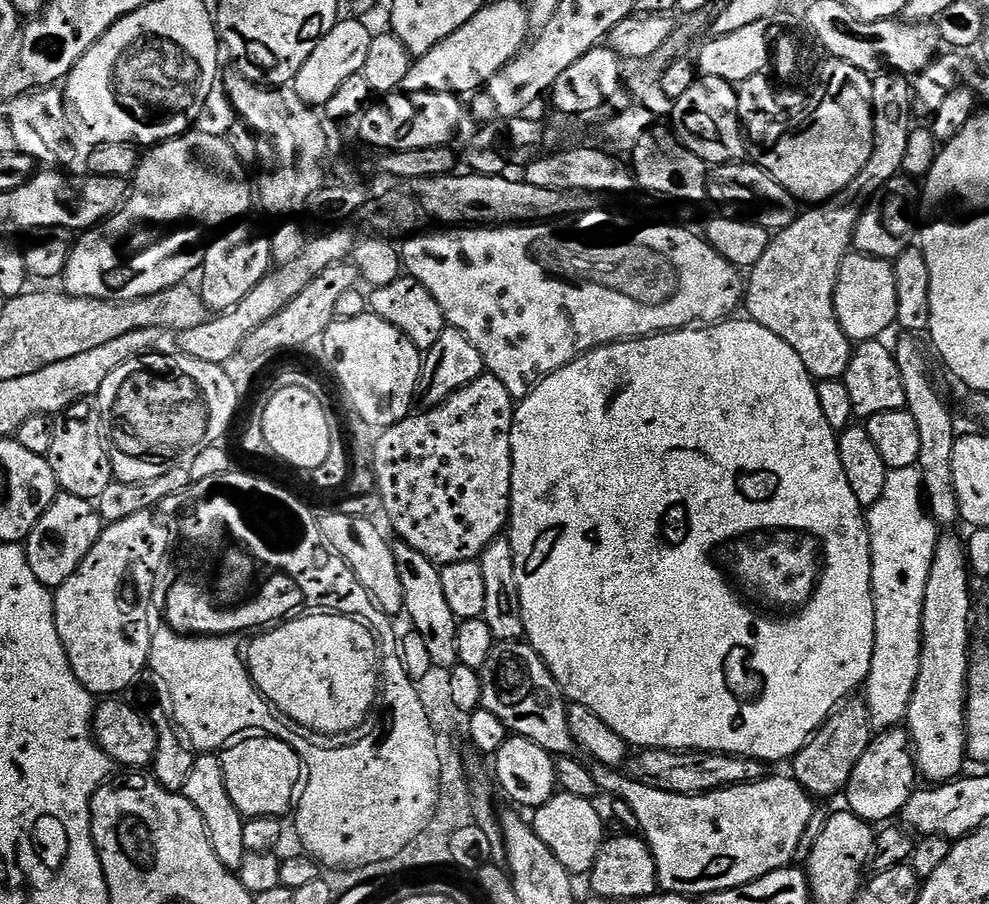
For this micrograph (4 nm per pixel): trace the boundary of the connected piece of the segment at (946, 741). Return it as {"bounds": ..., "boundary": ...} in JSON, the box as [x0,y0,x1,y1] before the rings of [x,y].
{"bounds":[906,535,972,785],"boundary":[[[941,535],[936,541],[934,550],[934,562],[930,562],[930,578],[926,578],[926,594],[922,598],[922,630],[920,631],[920,665],[918,666],[918,682],[914,686],[914,694],[910,698],[908,707],[908,719],[906,731],[910,737],[910,743],[914,749],[914,759],[921,777],[933,785],[955,780],[965,771],[964,764],[968,760],[968,661],[970,659],[970,643],[972,632],[972,592],[968,589],[968,576],[970,577],[970,565],[968,562],[968,550],[963,539],[958,540],[954,536]]]}

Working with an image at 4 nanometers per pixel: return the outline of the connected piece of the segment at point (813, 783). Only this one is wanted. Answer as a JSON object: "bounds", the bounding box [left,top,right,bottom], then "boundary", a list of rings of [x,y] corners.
{"bounds":[790,702,874,798],"boundary":[[[863,702],[852,703],[837,708],[827,722],[809,738],[806,747],[790,761],[792,779],[798,781],[813,798],[836,796],[839,792],[841,795],[848,787],[850,774],[854,774],[854,766],[858,766],[858,758],[866,754],[873,742],[874,729],[868,705]]]}

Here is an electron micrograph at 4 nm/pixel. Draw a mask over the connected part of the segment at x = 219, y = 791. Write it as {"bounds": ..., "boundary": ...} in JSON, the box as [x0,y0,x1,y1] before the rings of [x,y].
{"bounds":[183,754,246,873],"boundary":[[[200,754],[196,756],[190,775],[186,777],[183,796],[202,814],[202,822],[206,826],[206,834],[210,838],[210,846],[214,846],[214,854],[218,854],[218,862],[232,872],[239,873],[246,855],[246,845],[242,839],[242,826],[246,817],[240,813],[238,806],[230,802],[230,794],[226,794],[226,782],[222,774],[222,762],[219,755]]]}

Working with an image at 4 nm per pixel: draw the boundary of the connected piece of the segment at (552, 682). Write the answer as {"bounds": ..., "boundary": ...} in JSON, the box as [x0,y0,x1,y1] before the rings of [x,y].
{"bounds":[478,640,578,758],"boundary":[[[519,640],[497,642],[486,658],[486,666],[478,669],[482,682],[482,707],[498,714],[509,733],[530,738],[542,750],[559,758],[577,751],[578,745],[570,734],[568,704],[558,682],[542,662],[532,645]]]}

